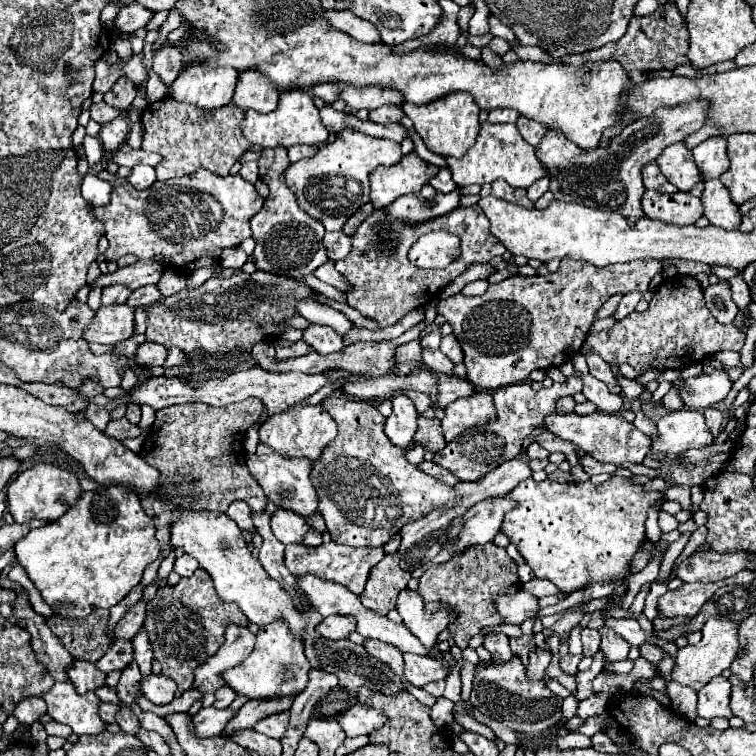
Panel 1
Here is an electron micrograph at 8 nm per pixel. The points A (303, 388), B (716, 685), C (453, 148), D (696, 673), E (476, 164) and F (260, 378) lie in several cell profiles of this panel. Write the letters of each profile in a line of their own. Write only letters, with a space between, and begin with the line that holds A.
A F
B
C
D
E

